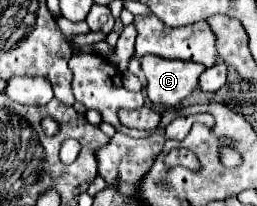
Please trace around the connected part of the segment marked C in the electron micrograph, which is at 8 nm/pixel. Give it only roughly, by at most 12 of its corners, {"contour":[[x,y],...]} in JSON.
{"contour":[[143,56],[147,96],[175,108],[197,86],[197,62]]}

